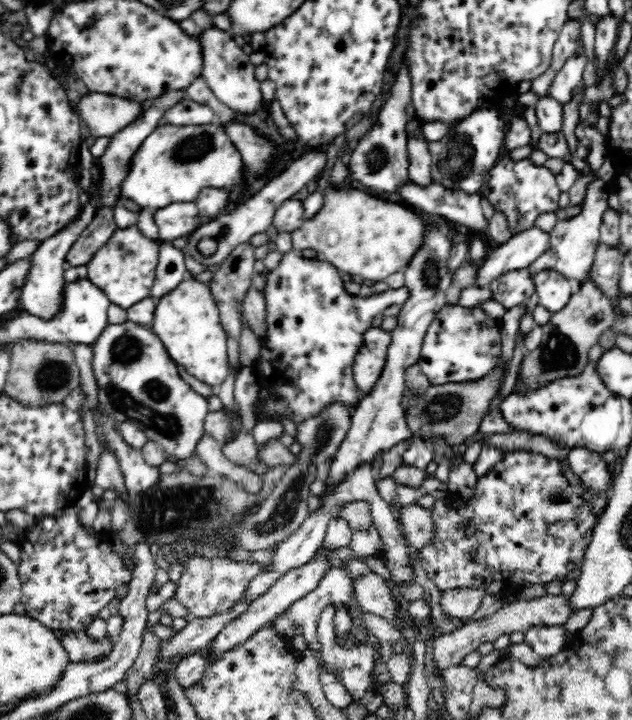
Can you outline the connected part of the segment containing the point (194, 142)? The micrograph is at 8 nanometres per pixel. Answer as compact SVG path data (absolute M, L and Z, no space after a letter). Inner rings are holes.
M220 122L206 126L162 125L149 134L134 153L130 172L122 181L121 194L140 207L159 209L173 202L196 201L204 189L239 193L246 182L242 155Z

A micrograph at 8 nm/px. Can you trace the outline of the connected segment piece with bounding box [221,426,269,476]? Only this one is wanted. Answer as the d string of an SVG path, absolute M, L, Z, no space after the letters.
M242 426L240 434L236 440L228 442L221 446L221 452L228 461L234 464L242 464L248 467L248 471L254 472L258 475L264 475L268 469L264 464L259 464L257 460L257 444L252 434Z

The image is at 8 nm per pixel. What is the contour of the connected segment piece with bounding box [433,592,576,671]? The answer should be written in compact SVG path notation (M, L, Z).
M546 593L530 600L512 600L504 602L493 614L478 620L460 622L451 633L442 633L434 640L435 668L450 668L454 664L463 662L464 657L472 650L477 650L484 642L494 642L499 636L512 632L526 632L529 628L539 626L563 626L576 612L568 599L561 594Z

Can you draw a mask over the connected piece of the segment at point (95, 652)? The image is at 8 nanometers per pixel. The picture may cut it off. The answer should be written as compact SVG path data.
M84 631L62 634L61 641L72 663L104 660L115 645L109 634L104 638L92 638Z

